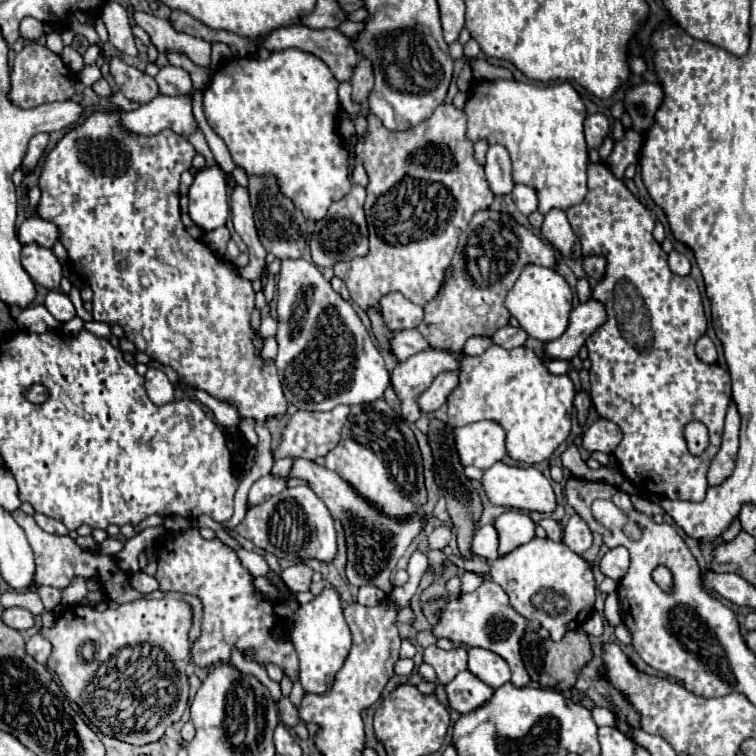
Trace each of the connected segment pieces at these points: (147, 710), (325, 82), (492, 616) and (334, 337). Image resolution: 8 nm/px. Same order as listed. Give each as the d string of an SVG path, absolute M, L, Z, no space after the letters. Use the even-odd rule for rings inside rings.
M139 598L135 602L121 604L117 608L107 608L105 612L97 612L93 608L85 606L69 606L55 622L53 628L41 628L41 634L53 644L53 654L47 660L47 668L57 674L63 688L67 690L67 696L81 708L81 712L91 720L93 726L105 736L113 736L121 742L133 744L133 746L145 746L151 742L157 742L165 728L175 724L185 706L187 706L187 694L189 694L189 682L185 674L185 666L189 664L189 640L187 632L191 626L191 608L177 598L161 598L161 600L147 600ZM121 654L129 656L125 658L125 680L121 680L121 688L115 688L113 674L105 676L101 668L115 656Z
M289 48L273 52L265 60L229 60L225 66L215 70L211 84L203 94L205 118L213 132L227 144L233 162L245 168L249 176L273 174L279 180L281 192L295 202L295 206L303 212L305 218L311 220L321 220L327 214L327 208L333 202L341 200L351 188L347 150L341 146L341 138L335 126L341 108L337 98L337 86L337 78L331 74L329 66L321 58Z
M455 576L449 580L447 592L449 592L449 600L445 604L445 610L439 614L439 622L433 628L433 634L437 638L449 638L451 642L461 644L461 646L469 646L469 648L479 646L479 648L499 654L501 658L505 658L505 662L509 664L509 668L513 672L511 684L527 686L531 678L529 678L529 674L523 666L521 654L519 654L519 640L521 640L521 634L525 632L527 620L509 606L509 598L503 592L503 588L499 584L495 584L493 580L485 580L475 592L459 596L461 580L459 580L459 576Z
M303 258L281 260L277 316L279 316L279 324L277 324L279 354L275 366L289 404L293 404L299 410L325 412L325 410L333 410L339 404L353 406L383 398L385 388L391 384L383 356L373 346L361 318L355 314L351 304L331 288L331 284L323 278L323 274L313 262L307 262Z

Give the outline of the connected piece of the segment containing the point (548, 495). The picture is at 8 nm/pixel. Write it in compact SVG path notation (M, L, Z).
M495 462L491 468L487 468L483 472L481 484L483 484L483 490L489 498L489 502L495 504L495 506L511 506L511 508L529 510L529 512L531 510L535 510L535 512L553 512L555 506L557 506L551 482L533 466L519 468L519 466L507 466L503 462Z

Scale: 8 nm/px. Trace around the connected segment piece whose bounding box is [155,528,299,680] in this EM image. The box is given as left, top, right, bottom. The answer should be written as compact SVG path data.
M197 528L187 530L185 534L173 538L165 536L157 546L159 570L155 578L163 592L185 592L195 594L201 604L205 604L205 622L201 626L201 636L193 644L193 662L197 666L213 666L229 662L231 650L255 648L257 662L273 662L283 668L283 672L297 680L299 660L291 642L279 642L273 634L277 628L277 616L273 614L271 602L259 594L253 586L253 576L241 566L233 548L221 540L201 538Z

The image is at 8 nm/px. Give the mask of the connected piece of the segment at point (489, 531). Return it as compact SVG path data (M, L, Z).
M493 524L481 526L473 538L473 552L485 560L495 560L499 556L497 548L499 548L499 536L495 526Z

